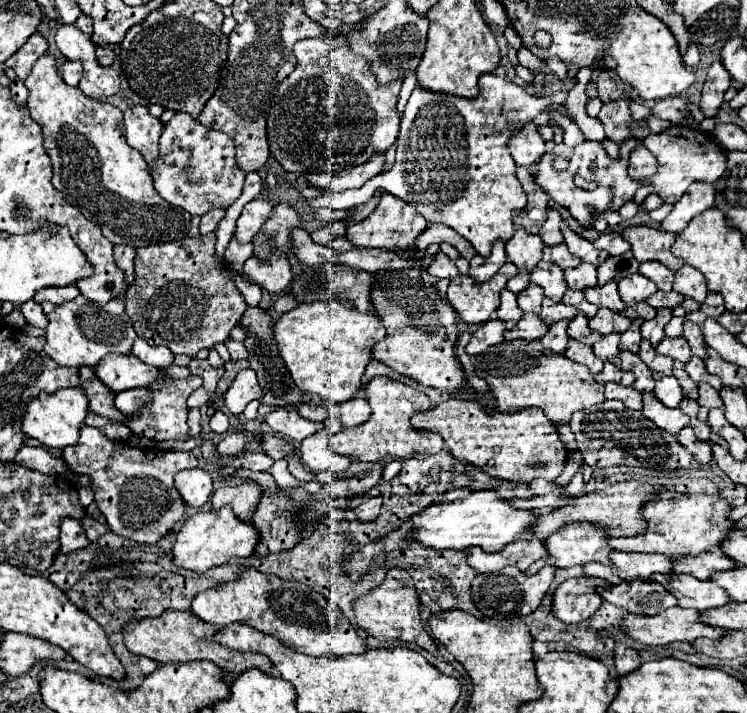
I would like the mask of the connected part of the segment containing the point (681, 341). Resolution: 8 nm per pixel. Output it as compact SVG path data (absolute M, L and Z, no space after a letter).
M678 336L678 338L664 338L658 346L656 346L656 352L658 354L664 354L664 356L670 356L674 360L680 360L680 362L688 362L692 358L692 352L690 352L690 346L686 342L686 338Z

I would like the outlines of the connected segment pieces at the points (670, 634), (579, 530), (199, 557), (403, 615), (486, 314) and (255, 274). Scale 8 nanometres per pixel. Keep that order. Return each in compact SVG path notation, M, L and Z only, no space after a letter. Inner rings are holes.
M680 606L668 608L656 616L628 614L622 620L622 630L644 646L666 646L676 640L692 642L696 638L714 638L726 634L724 628L712 628L700 620L700 612Z
M568 524L564 528L560 528L556 534L546 538L546 548L548 548L548 562L554 564L556 568L570 568L570 566L584 566L588 562L600 562L600 564L608 564L608 556L612 552L612 548L608 548L608 534L602 528L596 528L594 524Z
M224 506L214 512L210 510L190 516L178 532L172 554L176 566L194 572L204 572L212 566L224 564L230 556L250 556L252 548L256 548L256 528L252 528L252 522L244 522L244 520L240 522L240 518L234 516L234 512L228 506Z
M386 576L384 582L380 586L376 586L374 590L370 590L368 594L362 594L360 598L354 600L354 614L356 614L356 622L360 628L364 628L370 636L378 638L380 642L384 640L402 640L402 642L414 642L420 648L426 648L428 652L436 652L436 644L430 638L430 634L426 632L422 620L420 620L420 612L418 612L418 592L414 588L414 580L412 578L390 578Z
M506 262L500 272L496 272L496 276L484 284L476 284L476 280L470 280L470 276L458 274L454 280L450 280L448 302L464 322L482 324L498 310L500 290L516 272L516 264Z
M276 252L276 256L272 256L272 260L266 260L266 262L258 262L252 256L248 262L244 262L242 272L254 284L258 284L262 290L268 290L270 294L284 292L294 280L292 268L290 268L288 260L284 260L284 256L280 252Z

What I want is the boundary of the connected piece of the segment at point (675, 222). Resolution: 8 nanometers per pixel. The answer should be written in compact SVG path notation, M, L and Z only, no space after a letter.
M692 184L692 188L688 188L688 192L674 204L672 212L660 222L662 230L680 234L696 214L708 210L712 204L714 204L714 186Z

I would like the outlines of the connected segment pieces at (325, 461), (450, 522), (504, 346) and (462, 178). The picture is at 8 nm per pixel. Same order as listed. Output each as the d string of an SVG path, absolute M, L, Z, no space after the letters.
M326 428L308 436L300 444L300 460L312 472L324 470L324 472L330 472L330 474L344 474L352 464L352 460L348 456L340 456L340 454L336 454L328 448Z
M494 490L472 492L464 500L440 502L440 504L432 504L432 506L424 508L420 514L412 516L398 530L390 532L386 538L382 538L378 542L370 542L362 550L354 552L354 556L350 556L350 560L344 564L344 568L352 576L352 580L356 580L358 576L362 576L368 570L370 560L374 556L378 556L380 552L390 552L390 550L396 550L396 548L404 548L406 546L406 536L410 532L424 546L430 546L430 548L436 548L436 550L480 546L486 552L498 552L500 548L504 548L512 540L528 538L532 534L532 532L528 532L528 528L532 528L532 520L536 520L536 514L532 510L514 508L510 500L498 498Z
M502 342L488 348L488 352L474 356L472 364L476 376L484 378L496 394L500 412L516 412L522 408L538 406L544 410L552 424L564 426L570 422L570 416L574 412L592 408L606 400L604 386L594 380L588 368L584 368L584 364L568 360L564 354L556 356L556 352L544 350L540 356L532 356L512 348L510 342Z
M484 74L484 76L480 76L478 86L480 86L480 94L478 94L476 98L448 96L448 94L444 94L444 92L428 92L426 88L416 86L414 92L412 92L412 96L410 96L410 100L408 100L408 104L406 104L406 108L404 108L404 114L402 114L402 124L400 124L400 134L398 134L398 146L396 146L396 162L394 162L392 170L388 170L388 172L384 172L384 174L380 174L380 176L368 180L368 182L366 182L362 188L358 188L358 190L344 190L344 192L340 192L340 194L320 194L316 200L308 200L308 204L314 206L314 208L328 206L328 208L334 208L334 210L352 208L352 206L358 206L358 204L362 204L362 202L368 202L368 200L372 198L372 194L374 194L376 188L384 188L386 192L398 196L400 200L406 200L406 202L414 204L414 206L418 208L418 212L420 212L428 222L440 222L440 224L446 224L446 226L454 228L460 236L464 236L464 238L476 248L478 254L490 256L490 250L492 250L494 240L502 238L502 240L506 242L506 240L510 240L510 238L514 236L512 218L526 206L526 194L524 194L524 190L522 190L522 186L520 186L520 182L518 182L518 178L516 178L516 164L514 164L514 160L512 160L512 156L510 156L510 152L508 152L508 140L510 140L516 132L520 132L520 128L524 128L524 124L530 124L536 116L540 116L540 114L550 106L550 100L548 100L548 98L532 96L532 94L528 94L524 88L520 88L518 84L514 84L514 82L510 82L510 80L502 78L502 76L496 76L496 74Z

